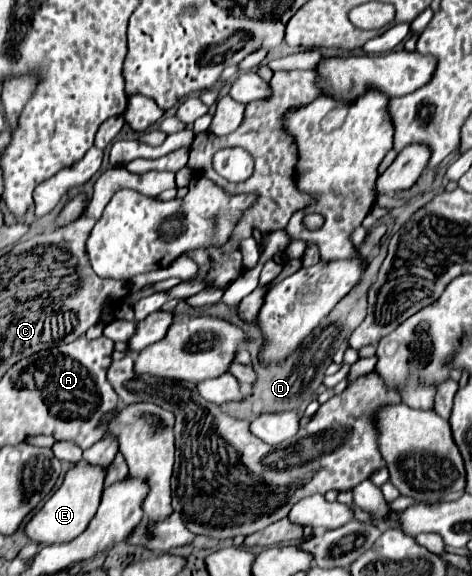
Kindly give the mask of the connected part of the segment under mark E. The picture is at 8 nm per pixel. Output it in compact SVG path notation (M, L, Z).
M90 465L72 467L66 473L60 489L26 523L24 527L26 537L38 545L54 545L54 543L68 543L70 539L76 539L80 533L84 533L90 519L94 517L94 511L98 509L100 495L104 489L104 475L106 473L100 467L90 467Z

